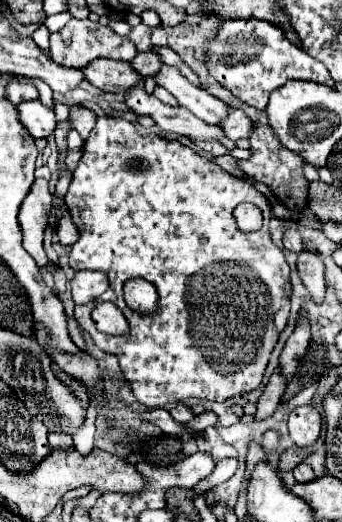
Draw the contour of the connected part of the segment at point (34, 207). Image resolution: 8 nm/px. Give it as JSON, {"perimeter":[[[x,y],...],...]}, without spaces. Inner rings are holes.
{"perimeter":[[[35,179],[25,201],[19,209],[19,225],[23,231],[23,247],[35,259],[39,267],[47,267],[49,259],[43,249],[43,233],[45,233],[45,219],[51,211],[51,199],[47,181]]]}

